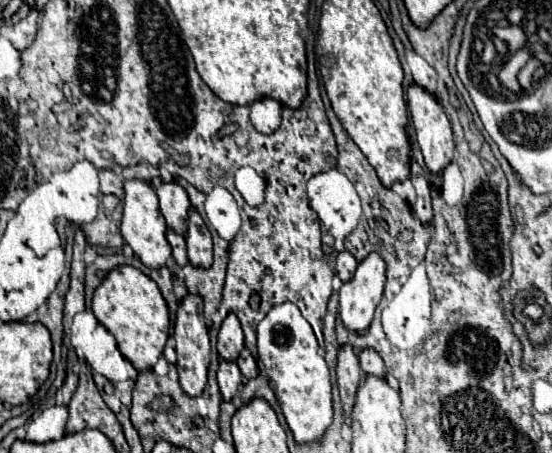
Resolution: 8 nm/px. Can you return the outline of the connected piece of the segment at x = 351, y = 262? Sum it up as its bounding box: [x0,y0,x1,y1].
[336,251,356,283]

